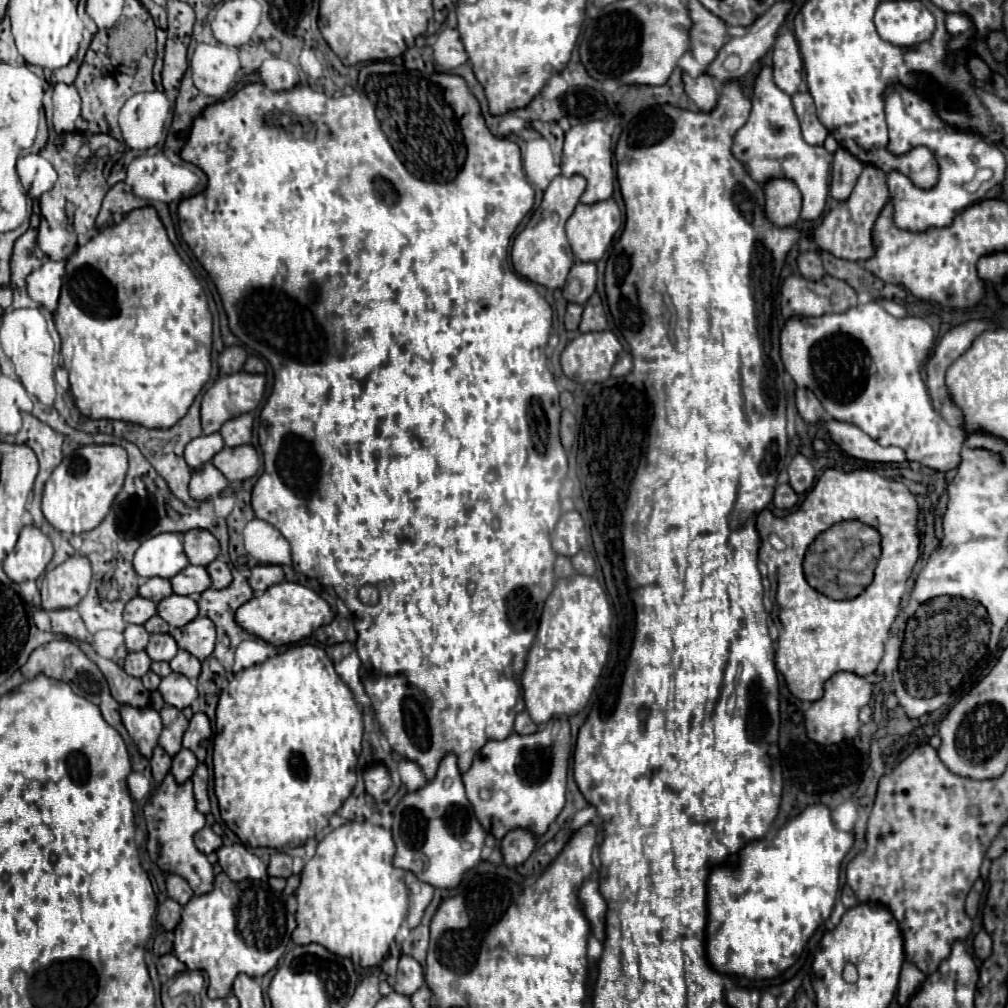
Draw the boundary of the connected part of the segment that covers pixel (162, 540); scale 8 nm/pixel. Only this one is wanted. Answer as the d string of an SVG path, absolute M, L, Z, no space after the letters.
M161 533L157 537L141 543L133 557L133 567L139 577L165 577L171 579L185 565L187 557L183 553L183 541L179 533Z

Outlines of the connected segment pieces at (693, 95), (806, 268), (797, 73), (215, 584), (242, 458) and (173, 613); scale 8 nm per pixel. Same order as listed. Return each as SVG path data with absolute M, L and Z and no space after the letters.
M683 73L683 85L685 93L697 105L699 111L709 111L717 103L717 89L707 73L701 73L699 77L689 77L687 73Z
M809 249L809 251L805 251L805 253L799 253L799 257L797 257L797 267L799 267L799 271L801 271L801 275L805 277L805 279L819 279L821 275L825 275L825 271L823 271L823 265L821 265L821 259L819 259L819 253L815 251L815 249Z
M783 25L773 47L775 85L787 95L797 93L801 83L801 69L803 69L803 61L801 61L797 39L787 29L787 25Z
M215 559L213 563L209 563L207 571L211 577L211 589L225 589L233 579L229 567L221 559Z
M251 445L223 447L213 457L213 465L227 477L227 481L245 481L259 471L259 455Z
M169 595L157 605L157 615L171 627L183 627L197 617L197 603L191 597Z

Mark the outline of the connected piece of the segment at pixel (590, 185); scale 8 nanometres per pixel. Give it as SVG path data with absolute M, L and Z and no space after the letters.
M587 121L571 127L565 133L563 145L563 161L561 173L565 177L581 175L587 179L587 189L581 195L581 203L597 203L605 201L613 193L613 153L611 153L611 137L603 131L603 121Z

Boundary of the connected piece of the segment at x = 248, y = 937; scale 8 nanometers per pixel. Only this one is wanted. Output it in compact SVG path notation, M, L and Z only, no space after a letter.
M219 873L215 877L215 885L211 893L191 897L191 901L183 907L183 917L179 925L175 927L175 943L173 951L179 961L187 965L187 969L205 969L209 975L209 999L227 997L231 993L233 979L239 973L245 973L249 977L263 977L267 971L271 971L279 957L285 953L287 943L293 933L293 923L289 923L285 913L285 901L283 895L269 887L267 881L231 881L225 873Z

